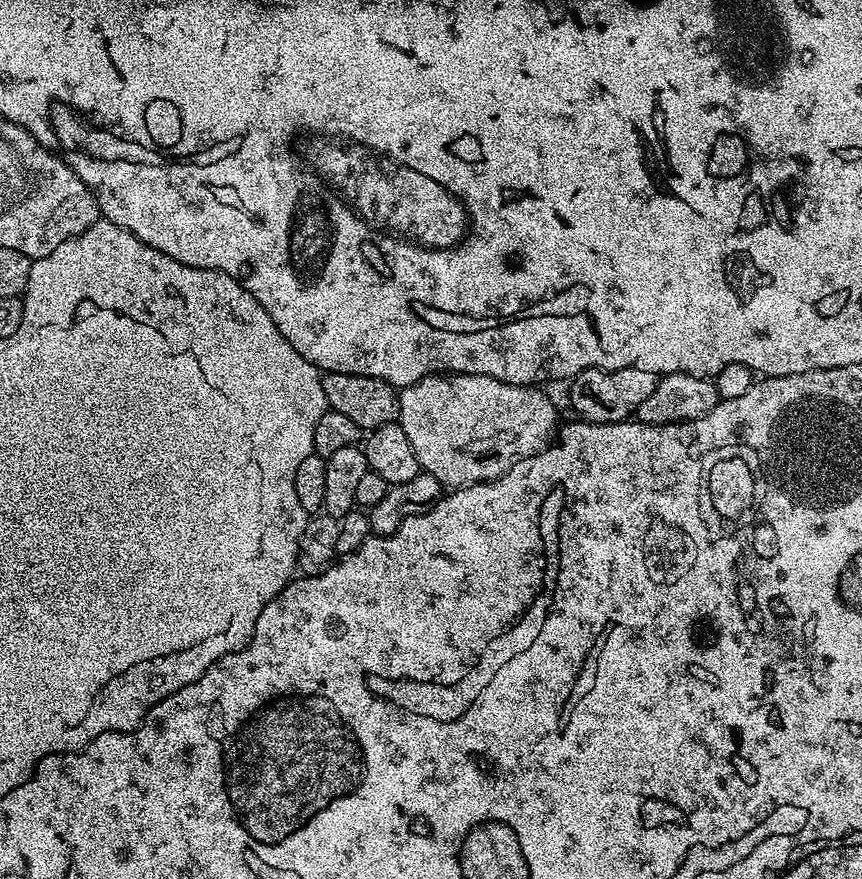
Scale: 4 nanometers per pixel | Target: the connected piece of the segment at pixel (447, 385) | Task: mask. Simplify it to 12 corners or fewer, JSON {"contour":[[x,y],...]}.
{"contour":[[427,376],[399,389],[421,469],[493,480],[558,432],[539,387]]}

